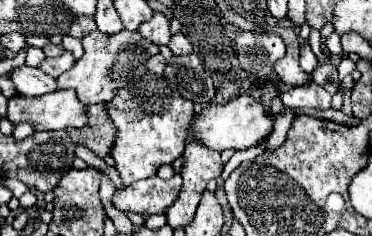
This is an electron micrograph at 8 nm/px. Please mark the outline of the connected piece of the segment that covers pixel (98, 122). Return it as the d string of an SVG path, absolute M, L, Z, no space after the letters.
M94 104L88 108L88 124L84 128L70 128L68 134L74 142L78 144L84 144L88 146L92 152L96 152L100 158L108 156L114 142L116 142L116 136L118 136L118 130L116 126L112 124L110 116L108 116L108 108L106 104Z

